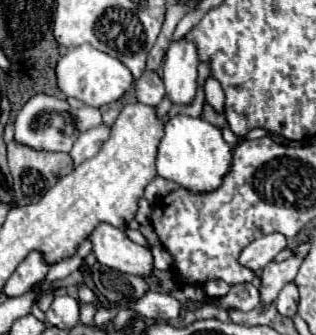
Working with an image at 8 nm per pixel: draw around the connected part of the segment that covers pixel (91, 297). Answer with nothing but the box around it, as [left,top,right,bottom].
[78,283,102,307]

